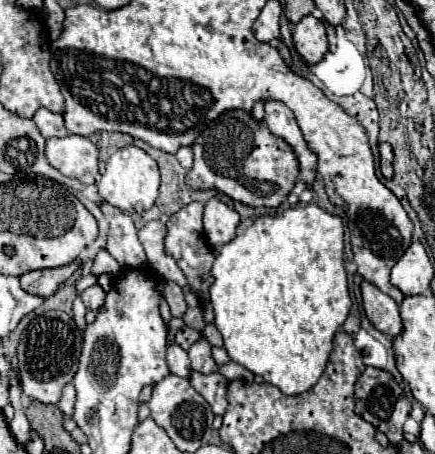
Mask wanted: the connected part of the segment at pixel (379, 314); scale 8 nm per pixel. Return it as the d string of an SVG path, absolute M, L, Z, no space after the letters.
M362 281L360 289L362 289L362 307L364 307L364 313L370 319L370 323L378 331L382 331L390 337L396 337L402 331L398 303L392 301L390 295L376 289L376 285L372 285L370 281Z

